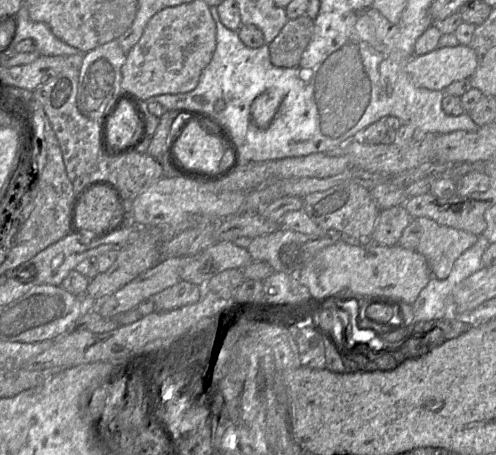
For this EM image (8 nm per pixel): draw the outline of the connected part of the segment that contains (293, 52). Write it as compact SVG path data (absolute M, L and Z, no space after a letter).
M307 14L289 19L269 44L270 59L277 67L294 67L300 62L314 31L314 22Z

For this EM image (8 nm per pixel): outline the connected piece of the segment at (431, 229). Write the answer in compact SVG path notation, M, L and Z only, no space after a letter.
M428 217L414 219L421 228L416 250L428 261L431 275L439 280L447 278L457 258L479 240L477 235L441 225Z

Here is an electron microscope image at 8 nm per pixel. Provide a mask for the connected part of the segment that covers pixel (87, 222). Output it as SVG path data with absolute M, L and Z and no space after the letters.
M94 186L77 200L71 222L85 229L100 230L116 217L117 210L112 191L104 186Z

